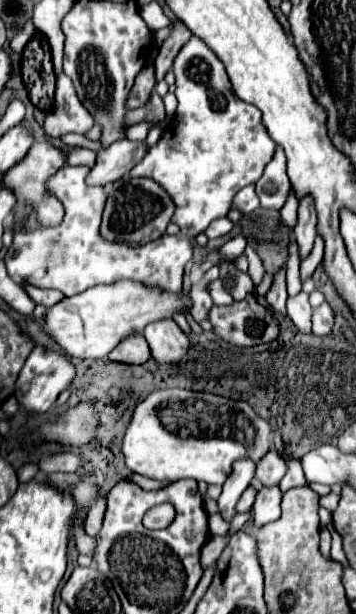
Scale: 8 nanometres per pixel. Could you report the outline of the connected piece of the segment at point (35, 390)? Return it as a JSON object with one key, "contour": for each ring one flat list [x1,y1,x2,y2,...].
{"contour":[[34,348,28,356,18,380,16,380,16,400,22,410,26,412,46,412,58,398,62,390,66,390,74,378,74,364,60,352,54,352,50,348]]}

